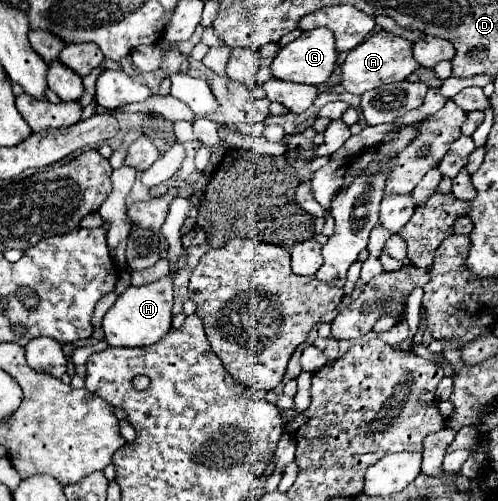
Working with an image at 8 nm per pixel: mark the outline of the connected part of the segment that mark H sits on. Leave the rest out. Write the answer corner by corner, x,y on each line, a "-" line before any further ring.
170,274
146,286
130,286
124,290
116,304
106,312
102,326
110,346
150,346
156,344
168,330
172,320
172,278

